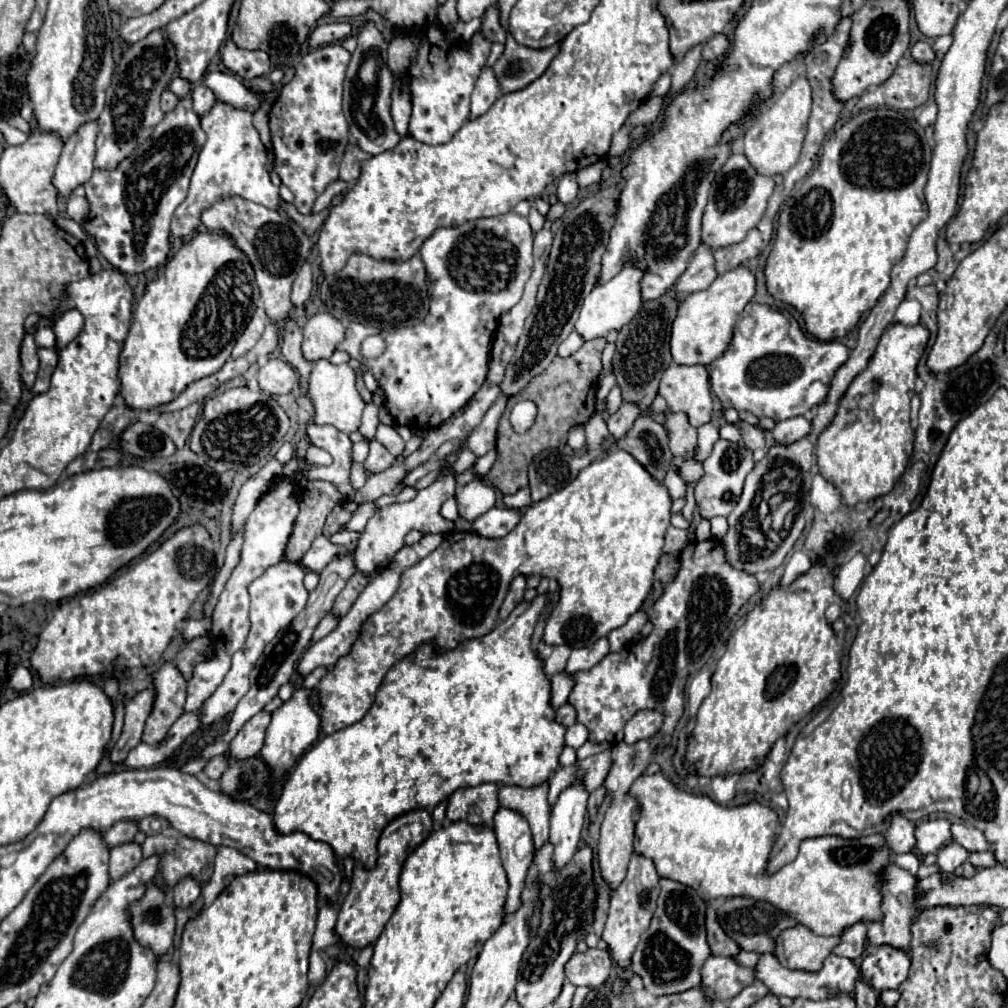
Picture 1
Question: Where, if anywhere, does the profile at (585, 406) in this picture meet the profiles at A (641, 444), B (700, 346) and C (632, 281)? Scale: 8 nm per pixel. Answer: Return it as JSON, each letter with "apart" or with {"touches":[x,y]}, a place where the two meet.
{"A":"apart","B":"apart","C":{"touches":[595,337]}}

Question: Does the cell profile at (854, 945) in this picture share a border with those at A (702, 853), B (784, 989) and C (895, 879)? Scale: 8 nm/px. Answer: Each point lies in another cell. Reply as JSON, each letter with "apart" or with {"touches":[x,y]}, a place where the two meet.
{"A":{"touches":[851,925]},"B":{"touches":[843,956]},"C":{"touches":[866,933]}}

